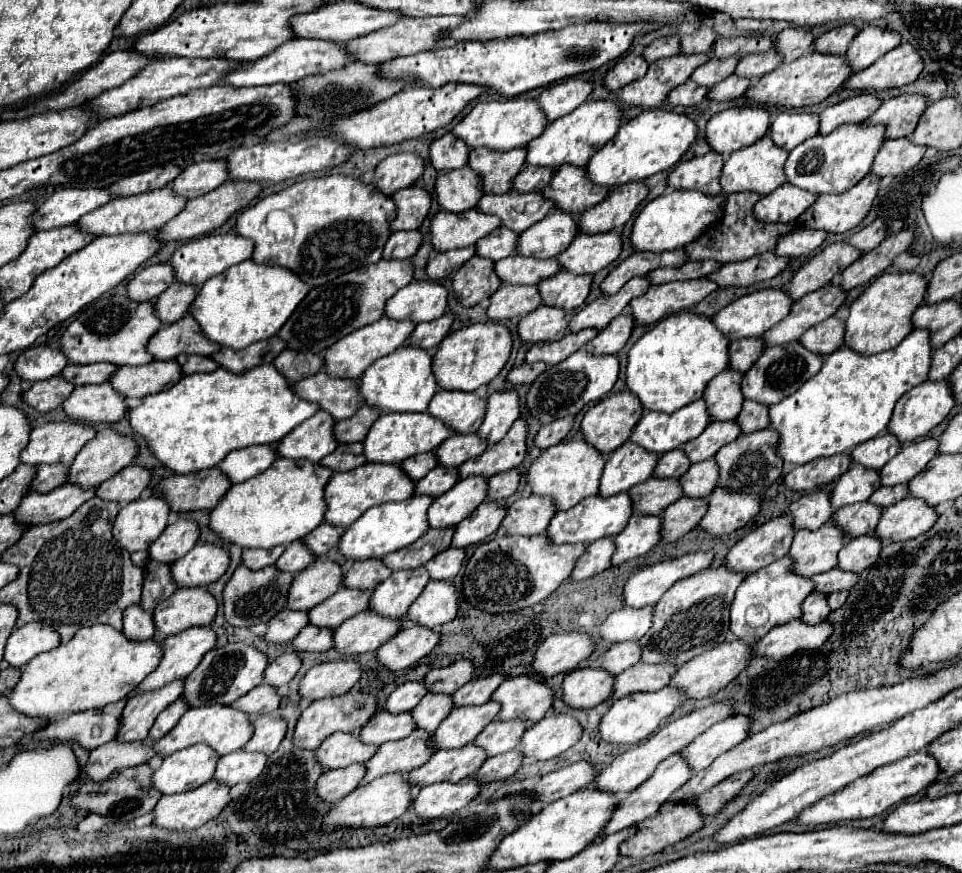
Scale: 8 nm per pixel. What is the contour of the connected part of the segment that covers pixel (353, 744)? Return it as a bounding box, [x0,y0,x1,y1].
[314,733,376,769]

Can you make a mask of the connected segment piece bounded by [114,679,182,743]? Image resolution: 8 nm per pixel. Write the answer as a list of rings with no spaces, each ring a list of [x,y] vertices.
[[[182,679],[168,683],[162,689],[136,695],[128,699],[122,717],[120,717],[120,727],[116,733],[116,741],[128,743],[128,741],[146,741],[148,731],[158,717],[160,711],[164,711],[170,703],[176,701],[182,693]]]

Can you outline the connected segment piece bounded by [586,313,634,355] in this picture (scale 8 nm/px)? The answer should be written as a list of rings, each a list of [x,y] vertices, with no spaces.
[[[618,315],[614,321],[610,321],[610,325],[606,329],[602,329],[592,341],[586,343],[586,351],[594,353],[594,355],[614,355],[618,353],[624,343],[628,341],[630,333],[632,333],[634,321],[632,315]]]

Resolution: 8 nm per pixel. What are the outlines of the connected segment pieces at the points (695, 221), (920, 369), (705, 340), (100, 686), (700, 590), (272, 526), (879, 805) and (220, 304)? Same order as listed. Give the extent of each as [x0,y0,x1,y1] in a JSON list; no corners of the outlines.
[[630,191,724,253],[770,331,930,465],[626,313,728,413],[10,625,160,719],[640,567,746,665],[208,459,332,549],[798,751,946,825],[188,259,310,351]]

